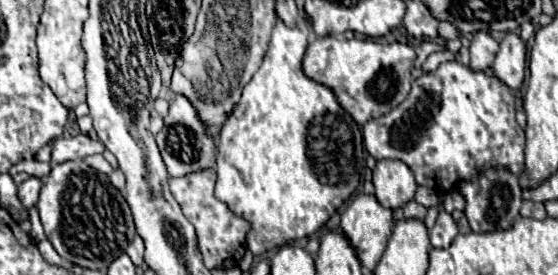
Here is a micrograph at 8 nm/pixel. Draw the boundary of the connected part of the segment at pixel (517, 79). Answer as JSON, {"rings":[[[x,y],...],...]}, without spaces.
{"rings":[[[509,33],[501,41],[501,49],[493,63],[493,75],[513,91],[521,87],[525,77],[525,43],[519,35]]]}

